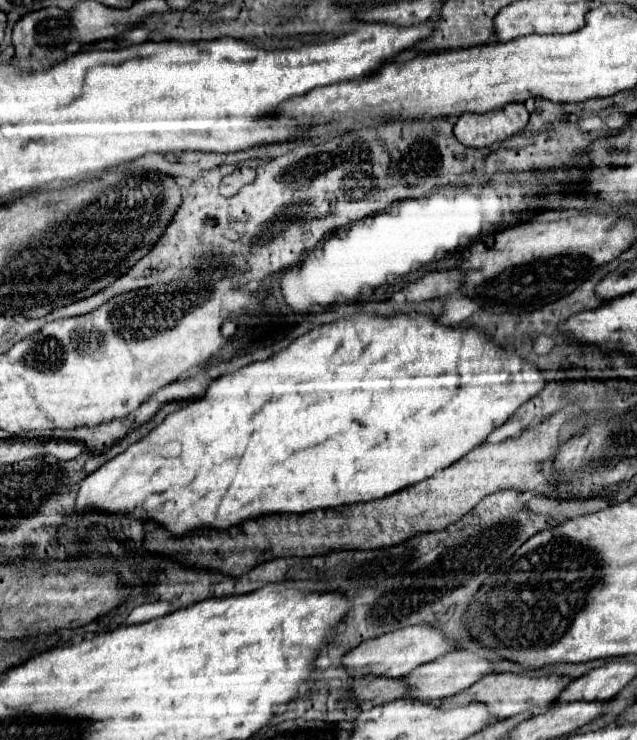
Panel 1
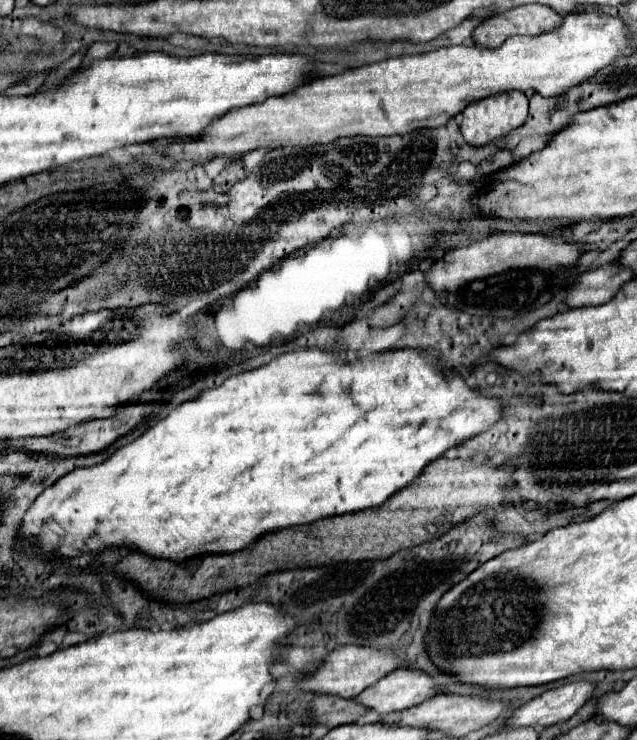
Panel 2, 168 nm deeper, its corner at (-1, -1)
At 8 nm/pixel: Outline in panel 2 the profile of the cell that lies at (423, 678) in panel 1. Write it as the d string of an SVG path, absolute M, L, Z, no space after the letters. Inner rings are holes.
M398 668L376 684L368 686L354 700L358 700L368 710L376 710L380 716L384 716L416 706L422 700L432 698L434 692L436 690L432 684L432 676L412 668Z

